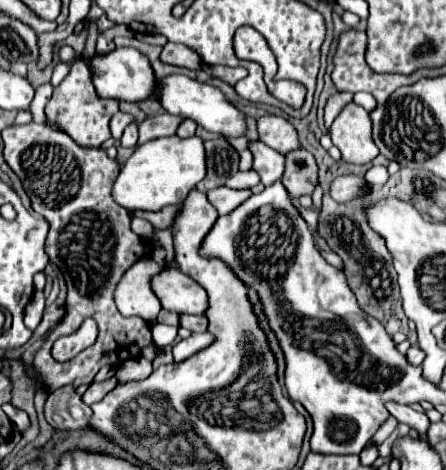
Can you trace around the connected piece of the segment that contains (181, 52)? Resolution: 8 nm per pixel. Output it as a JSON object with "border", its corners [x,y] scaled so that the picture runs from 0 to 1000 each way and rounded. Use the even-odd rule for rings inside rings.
{"border":[[[374,91],[374,109],[361,113],[361,126],[383,138],[415,143],[415,147],[451,143],[451,126],[442,126],[442,113],[415,96],[401,96],[401,91]]]}

